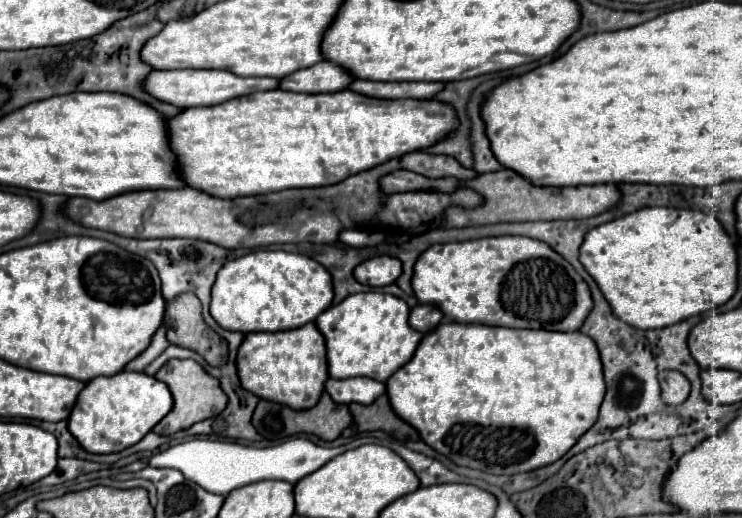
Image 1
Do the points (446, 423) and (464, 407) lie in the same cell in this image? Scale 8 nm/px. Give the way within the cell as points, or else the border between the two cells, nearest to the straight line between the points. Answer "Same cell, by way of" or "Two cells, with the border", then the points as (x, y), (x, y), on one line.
Same cell, by way of (459, 419)

